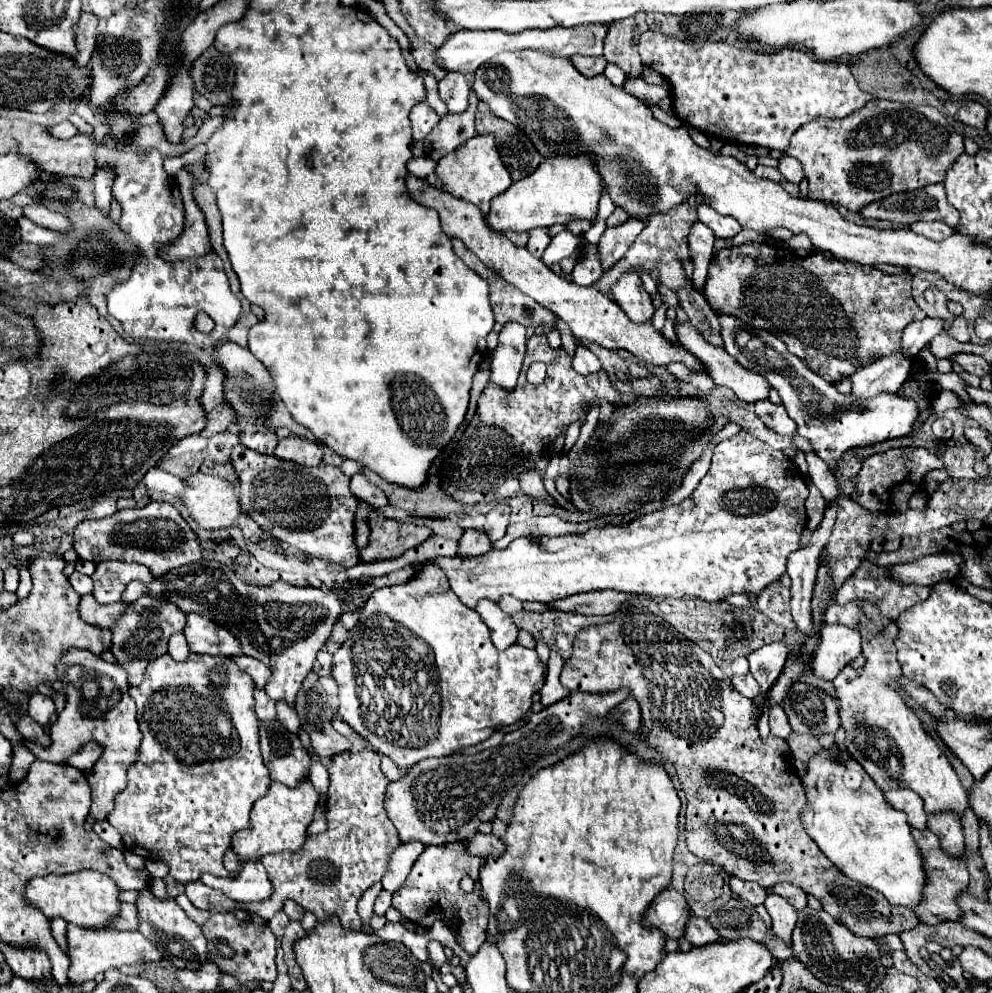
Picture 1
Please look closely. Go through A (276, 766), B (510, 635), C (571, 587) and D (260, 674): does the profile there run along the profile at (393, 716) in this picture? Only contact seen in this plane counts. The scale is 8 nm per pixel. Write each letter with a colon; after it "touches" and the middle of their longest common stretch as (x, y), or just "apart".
A: apart
B: touches (489, 633)
C: touches (450, 588)
D: apart

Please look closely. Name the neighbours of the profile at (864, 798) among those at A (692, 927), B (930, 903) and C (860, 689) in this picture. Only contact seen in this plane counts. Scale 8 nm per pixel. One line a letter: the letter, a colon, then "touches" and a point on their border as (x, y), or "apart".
A: apart
B: touches (922, 865)
C: touches (864, 769)

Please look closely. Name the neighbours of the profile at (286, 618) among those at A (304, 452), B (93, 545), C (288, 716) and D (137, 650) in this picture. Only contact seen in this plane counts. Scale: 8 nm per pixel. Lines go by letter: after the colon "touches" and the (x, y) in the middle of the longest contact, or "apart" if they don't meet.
A: apart
B: touches (177, 567)
C: touches (286, 701)
D: touches (167, 602)

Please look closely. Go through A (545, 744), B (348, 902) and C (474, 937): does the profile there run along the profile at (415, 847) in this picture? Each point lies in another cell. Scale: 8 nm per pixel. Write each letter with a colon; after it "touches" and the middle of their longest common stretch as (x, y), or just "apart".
A: touches (415, 839)
B: touches (387, 860)
C: touches (410, 871)

